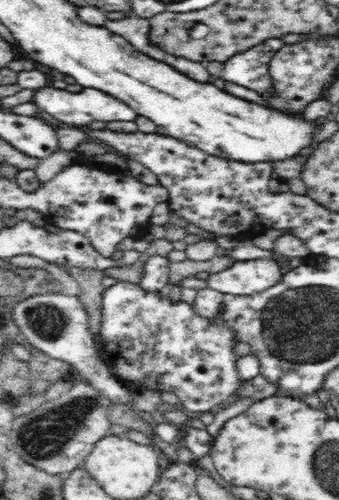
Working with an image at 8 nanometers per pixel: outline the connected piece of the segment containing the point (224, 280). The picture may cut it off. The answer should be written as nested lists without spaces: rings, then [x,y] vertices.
[[[274,259],[237,260],[222,272],[209,273],[207,286],[224,294],[250,296],[278,284],[282,275]]]

